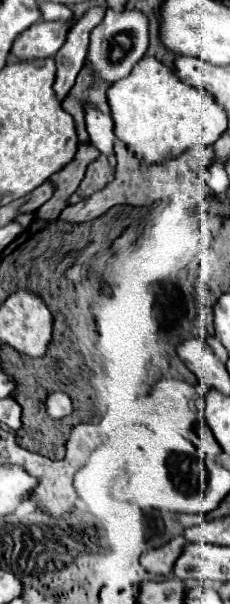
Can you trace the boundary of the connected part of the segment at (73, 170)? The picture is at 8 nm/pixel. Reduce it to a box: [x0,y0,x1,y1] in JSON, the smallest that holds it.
[36,159,95,219]

